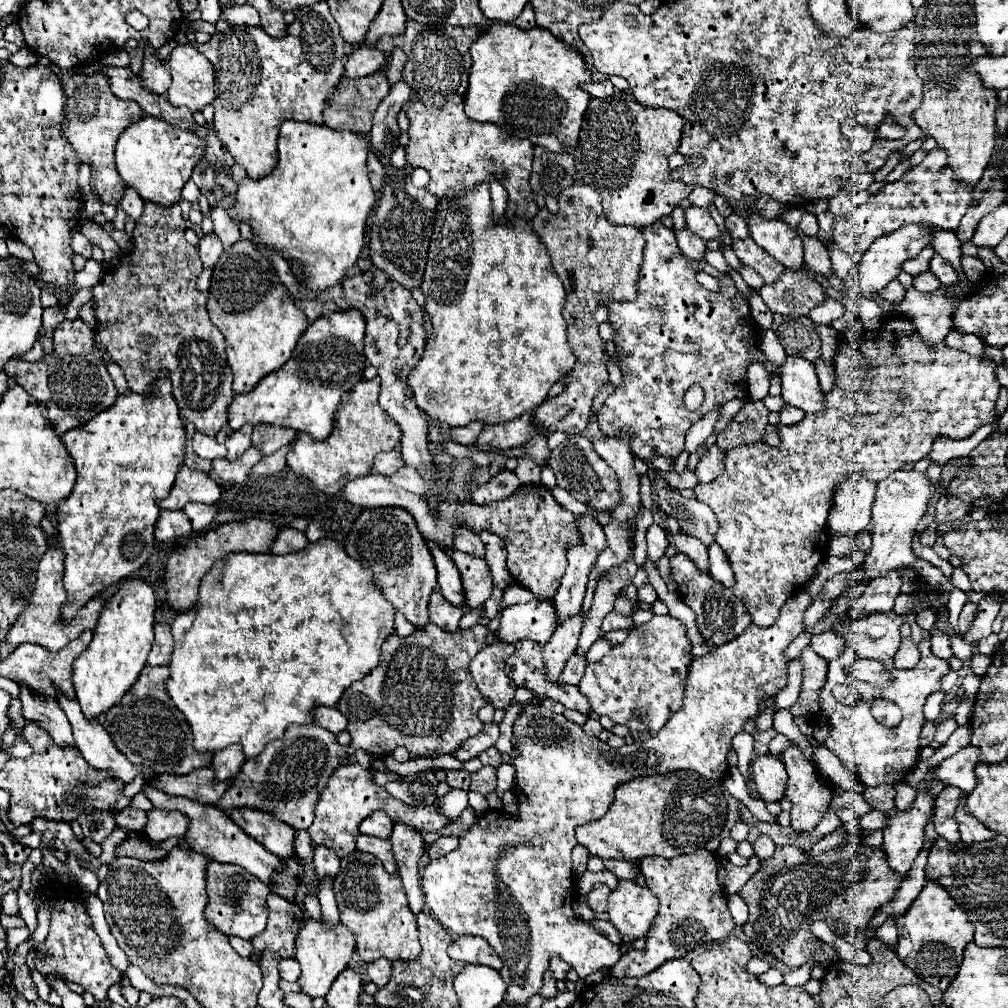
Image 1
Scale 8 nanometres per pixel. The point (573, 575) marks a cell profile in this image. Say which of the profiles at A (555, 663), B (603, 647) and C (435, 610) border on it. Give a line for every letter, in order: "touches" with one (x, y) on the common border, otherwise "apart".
A: touches (569, 616)
B: apart
C: apart

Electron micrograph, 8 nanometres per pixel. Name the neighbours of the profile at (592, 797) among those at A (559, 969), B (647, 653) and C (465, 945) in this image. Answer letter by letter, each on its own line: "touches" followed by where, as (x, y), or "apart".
A: touches (559, 957)
B: touches (681, 704)
C: touches (487, 943)

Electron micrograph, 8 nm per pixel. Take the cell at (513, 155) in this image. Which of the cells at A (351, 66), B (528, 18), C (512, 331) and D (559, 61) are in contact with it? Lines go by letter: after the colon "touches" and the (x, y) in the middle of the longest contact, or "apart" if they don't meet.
A: touches (381, 50)
B: apart
C: touches (467, 188)
D: touches (486, 121)

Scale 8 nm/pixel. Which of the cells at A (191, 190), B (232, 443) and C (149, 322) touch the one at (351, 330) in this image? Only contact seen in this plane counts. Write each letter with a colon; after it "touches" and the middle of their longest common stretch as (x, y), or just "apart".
A: apart
B: touches (239, 427)
C: touches (228, 410)

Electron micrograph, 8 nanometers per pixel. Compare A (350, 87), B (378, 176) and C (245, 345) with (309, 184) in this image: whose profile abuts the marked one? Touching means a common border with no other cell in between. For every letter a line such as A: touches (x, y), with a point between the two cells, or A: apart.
A: touches (345, 129)
B: touches (368, 174)
C: touches (258, 247)

